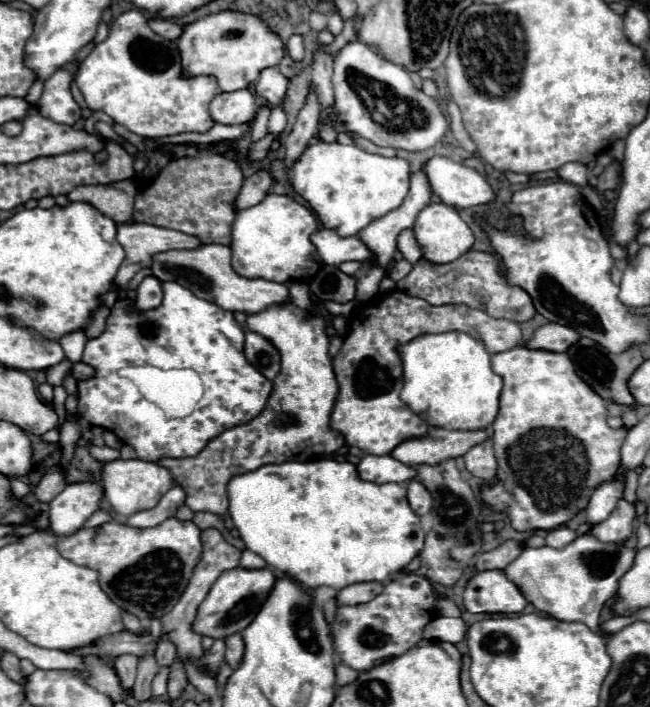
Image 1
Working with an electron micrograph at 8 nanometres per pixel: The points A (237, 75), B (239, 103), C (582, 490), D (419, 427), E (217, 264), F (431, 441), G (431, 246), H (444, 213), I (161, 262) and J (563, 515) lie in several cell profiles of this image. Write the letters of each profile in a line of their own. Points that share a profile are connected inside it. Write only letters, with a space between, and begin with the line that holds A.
A
B
C J
D
E I
F
G H

